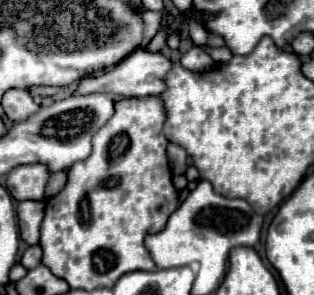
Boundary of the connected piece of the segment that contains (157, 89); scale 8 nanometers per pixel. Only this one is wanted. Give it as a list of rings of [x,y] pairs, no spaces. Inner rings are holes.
[[[134,51],[130,57],[126,57],[122,63],[118,63],[114,69],[102,73],[102,75],[92,75],[84,77],[78,83],[78,89],[74,95],[88,95],[88,93],[112,93],[118,97],[150,97],[158,95],[166,89],[164,85],[164,75],[170,71],[172,61],[166,59],[162,53],[148,53],[148,51]]]

